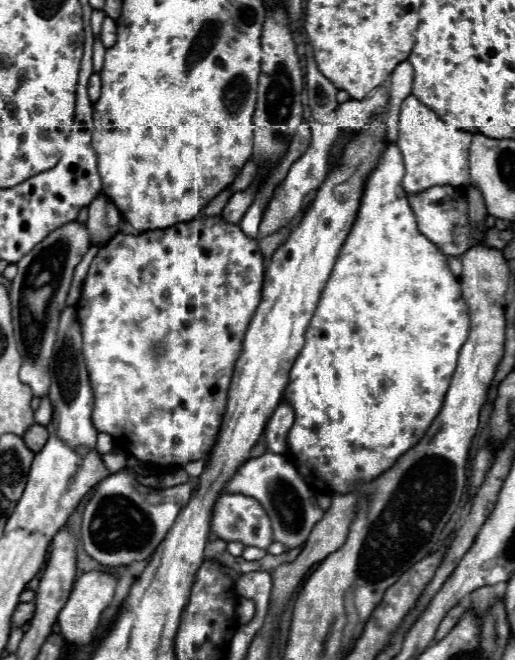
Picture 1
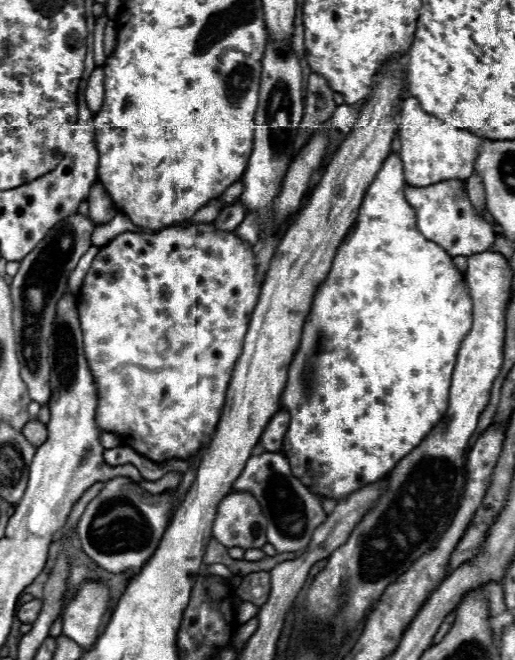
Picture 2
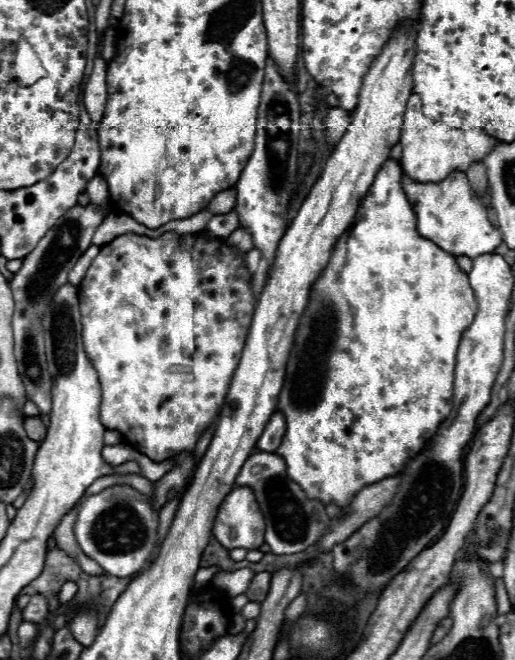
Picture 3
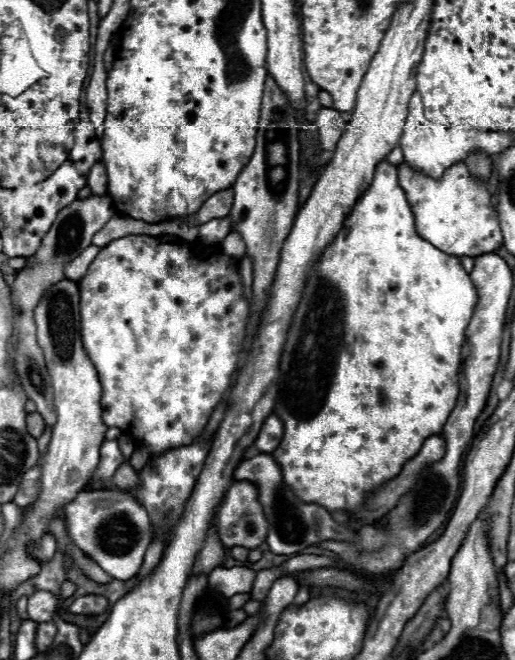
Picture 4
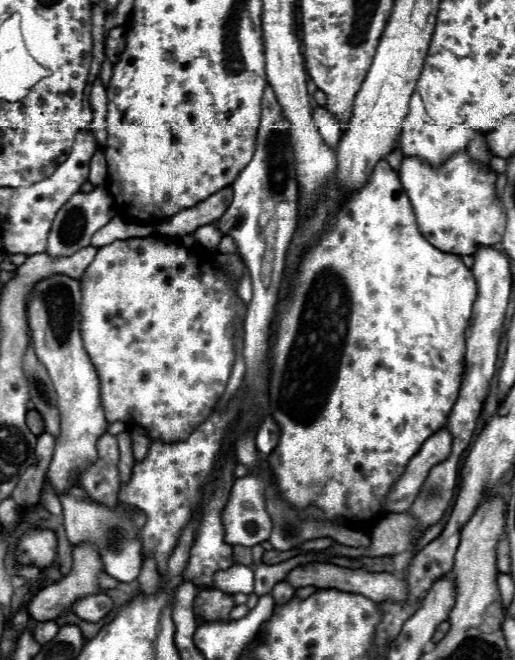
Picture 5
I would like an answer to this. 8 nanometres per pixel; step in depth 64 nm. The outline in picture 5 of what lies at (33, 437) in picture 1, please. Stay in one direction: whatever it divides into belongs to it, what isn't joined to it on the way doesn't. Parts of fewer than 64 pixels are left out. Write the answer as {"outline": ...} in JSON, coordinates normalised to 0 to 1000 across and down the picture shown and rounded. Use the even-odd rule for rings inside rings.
{"outline":[[[58,621],[58,624],[50,627],[50,642],[54,642],[58,655],[70,658],[70,661],[78,661],[78,658],[85,655],[85,636],[82,636],[82,627],[70,624],[70,621]]]}

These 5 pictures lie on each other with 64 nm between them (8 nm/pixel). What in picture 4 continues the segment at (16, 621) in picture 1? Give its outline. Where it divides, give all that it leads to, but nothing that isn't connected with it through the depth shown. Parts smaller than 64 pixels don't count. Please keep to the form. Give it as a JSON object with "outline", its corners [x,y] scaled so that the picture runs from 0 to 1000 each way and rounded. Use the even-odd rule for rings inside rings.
{"outline":[[[66,897],[54,906],[54,939],[66,942],[97,942],[109,924],[113,906],[101,897]]]}

